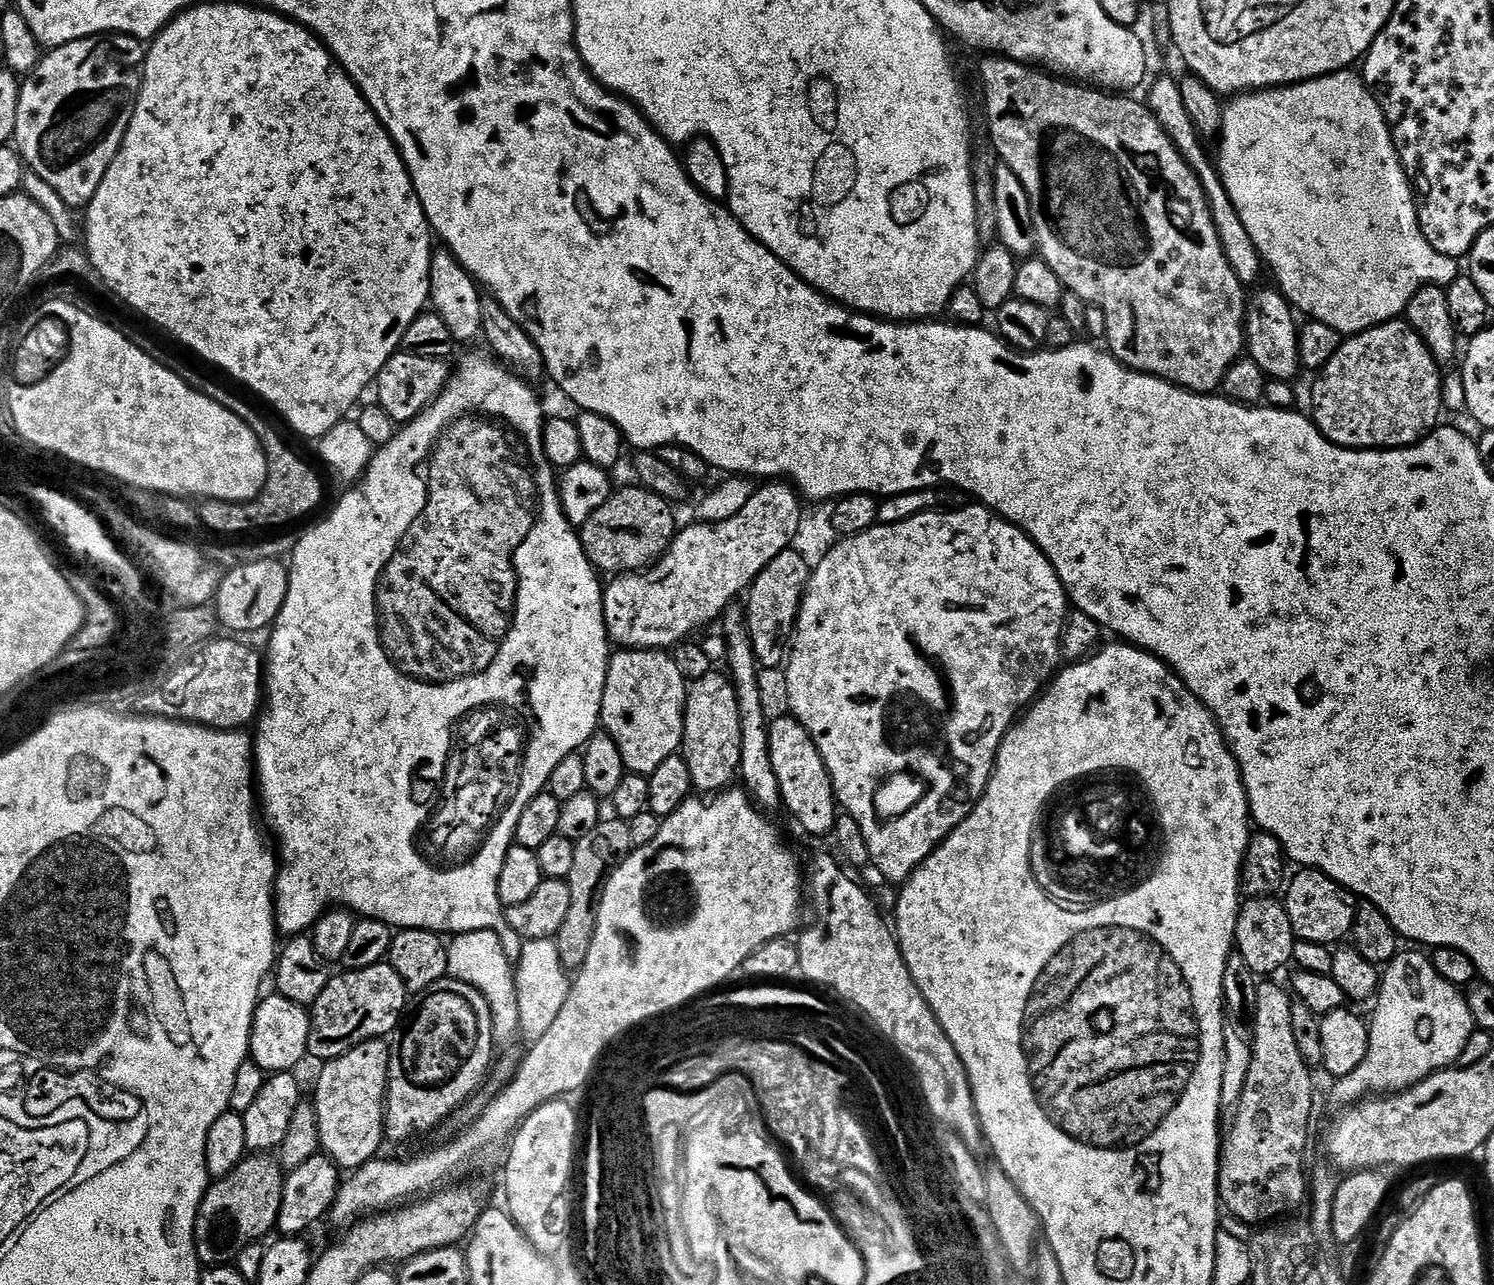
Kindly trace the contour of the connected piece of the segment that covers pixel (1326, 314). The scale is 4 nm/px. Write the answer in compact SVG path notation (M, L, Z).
M1352 70L1332 72L1301 84L1288 84L1285 88L1262 88L1233 95L1229 99L1232 101L1224 104L1224 122L1218 137L1220 177L1226 192L1230 194L1230 200L1234 202L1234 210L1238 210L1238 218L1242 218L1250 238L1254 238L1254 246L1258 246L1261 261L1276 275L1275 283L1279 291L1284 293L1297 313L1305 312L1305 317L1338 330L1344 338L1403 317L1408 303L1421 287L1426 284L1447 286L1453 284L1458 275L1457 261L1453 257L1438 254L1434 246L1426 242L1426 234L1422 234L1420 225L1418 197L1402 166L1400 155L1396 153L1388 117L1384 115L1384 109L1376 100L1373 89L1364 83L1363 75L1356 73L1355 76L1354 73Z

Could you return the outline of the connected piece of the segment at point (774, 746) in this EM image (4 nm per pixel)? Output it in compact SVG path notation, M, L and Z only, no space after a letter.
M785 714L771 721L768 730L768 749L770 758L774 762L774 774L778 774L778 786L780 787L780 799L783 807L792 811L792 816L812 836L824 836L836 827L838 817L838 801L836 793L832 791L832 780L828 777L828 771L824 765L824 759L818 754L818 750L812 741L812 735L801 726L791 715Z

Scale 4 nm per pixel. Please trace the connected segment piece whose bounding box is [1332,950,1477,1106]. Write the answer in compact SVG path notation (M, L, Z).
M1401 951L1383 969L1380 991L1375 997L1376 1009L1372 1012L1372 1020L1368 1024L1368 1049L1366 1058L1362 1058L1362 1066L1358 1070L1350 1070L1350 1074L1339 1077L1332 1088L1332 1096L1340 1106L1351 1106L1367 1100L1373 1094L1395 1094L1413 1088L1428 1076L1443 1072L1457 1063L1466 1050L1466 1042L1470 1042L1477 1026L1468 1009L1465 993L1457 985L1446 982L1438 970L1434 970L1431 959L1420 952Z

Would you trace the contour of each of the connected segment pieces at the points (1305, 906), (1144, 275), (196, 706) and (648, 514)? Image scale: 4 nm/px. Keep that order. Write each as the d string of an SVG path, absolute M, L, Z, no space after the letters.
M1304 868L1297 872L1300 873L1293 880L1291 877L1287 881L1286 891L1282 896L1284 909L1286 914L1290 914L1290 926L1294 930L1297 940L1327 946L1339 945L1343 941L1340 939L1343 936L1345 939L1354 926L1358 907L1357 897L1316 868Z
M999 54L989 55L981 62L980 80L984 83L984 104L988 107L988 128L992 131L992 144L997 152L995 155L1000 155L999 159L1008 164L1014 174L1018 174L1018 182L1026 186L1026 194L1032 203L1038 230L1039 259L1046 261L1050 270L1058 274L1067 291L1078 294L1085 304L1098 306L1106 314L1107 351L1133 372L1157 376L1188 392L1215 393L1224 383L1226 370L1230 370L1235 360L1241 359L1246 348L1246 288L1226 258L1202 182L1196 177L1196 171L1185 162L1184 155L1174 146L1152 109L1147 103L1140 101L1139 104L1131 100L1131 95L1113 94L1107 90L1081 86L1064 78L1053 78L1043 70Z
M220 639L204 644L171 673L172 689L159 691L160 708L172 708L175 719L187 720L190 724L205 724L224 732L244 730L262 711L266 695L266 664L261 653L259 656L250 645L239 644L236 641L239 639Z
M643 486L635 487L613 491L609 500L600 509L594 510L579 529L580 544L588 560L601 573L627 574L655 564L677 534L678 523L672 513L673 505L657 492L649 492Z

